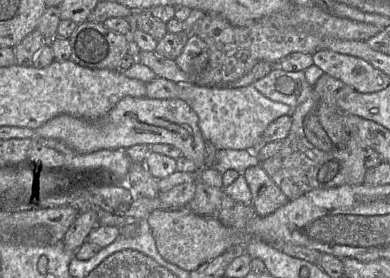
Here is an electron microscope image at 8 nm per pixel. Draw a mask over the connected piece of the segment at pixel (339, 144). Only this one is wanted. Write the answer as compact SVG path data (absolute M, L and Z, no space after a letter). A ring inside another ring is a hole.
M324 73L312 86L312 92L308 99L293 108L290 114L292 118L291 129L283 140L283 147L274 156L261 162L261 167L289 200L297 199L313 190L364 183L367 170L365 166L366 149L346 128L344 112L338 106L340 98L344 98L354 91L353 87Z

